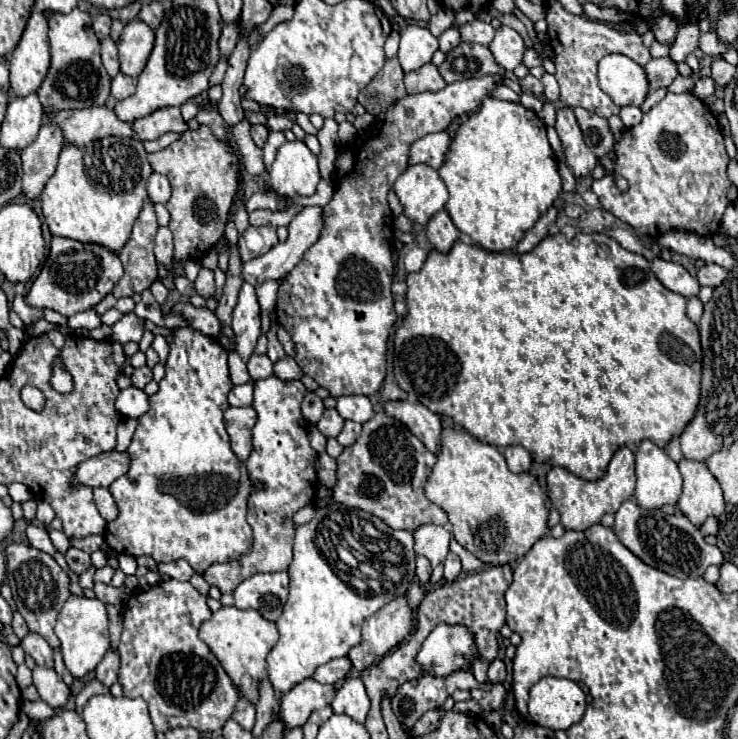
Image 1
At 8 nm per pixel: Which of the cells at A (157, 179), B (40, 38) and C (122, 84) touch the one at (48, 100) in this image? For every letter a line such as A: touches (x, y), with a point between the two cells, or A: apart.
A: apart
B: touches (49, 51)
C: touches (110, 89)

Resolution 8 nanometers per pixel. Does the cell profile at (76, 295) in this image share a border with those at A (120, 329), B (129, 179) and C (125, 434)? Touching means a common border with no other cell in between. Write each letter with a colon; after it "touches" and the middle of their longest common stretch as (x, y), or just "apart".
A: apart
B: touches (86, 243)
C: apart

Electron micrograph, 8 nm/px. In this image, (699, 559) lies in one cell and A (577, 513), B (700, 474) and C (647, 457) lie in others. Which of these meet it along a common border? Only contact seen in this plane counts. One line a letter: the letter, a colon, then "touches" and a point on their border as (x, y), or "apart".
A: touches (622, 503)
B: touches (691, 521)
C: touches (644, 507)

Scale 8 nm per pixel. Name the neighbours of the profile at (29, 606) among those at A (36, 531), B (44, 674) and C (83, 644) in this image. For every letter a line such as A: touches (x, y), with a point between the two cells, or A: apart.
A: touches (53, 558)
B: apart
C: touches (56, 621)

